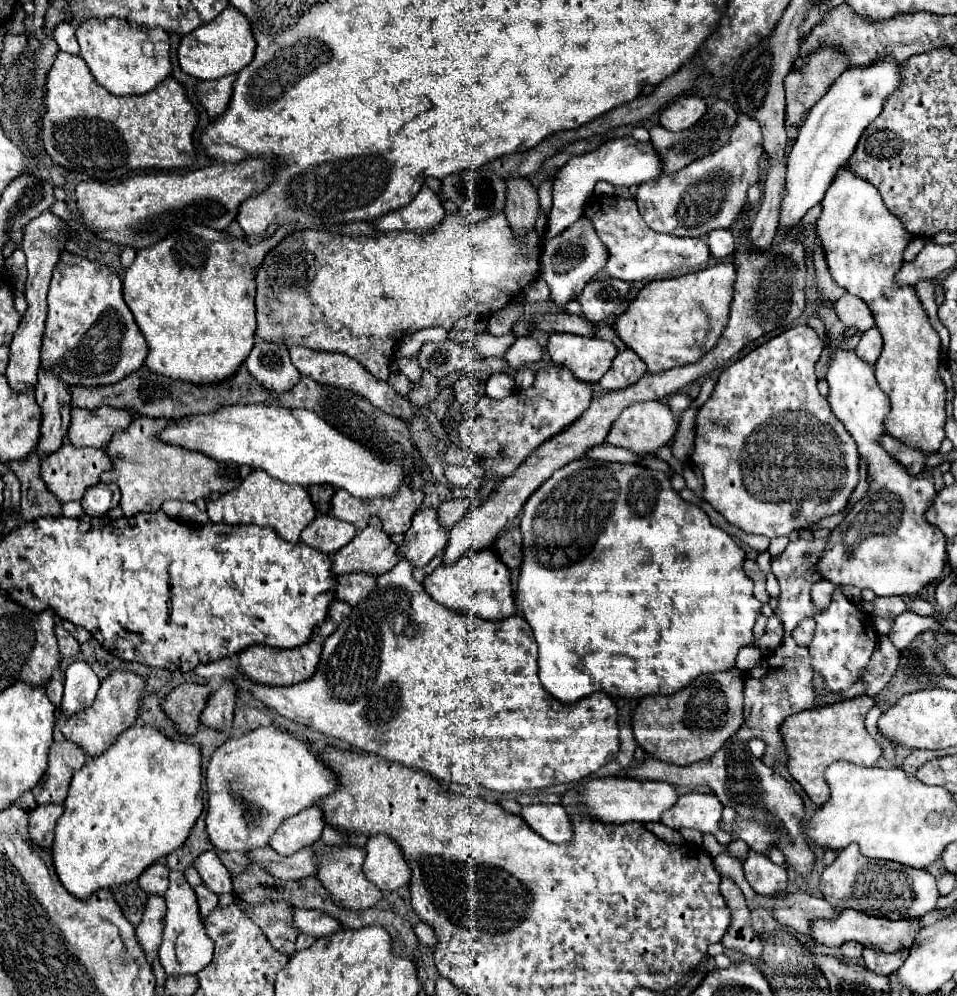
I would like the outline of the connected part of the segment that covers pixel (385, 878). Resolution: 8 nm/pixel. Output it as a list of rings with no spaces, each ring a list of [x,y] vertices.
[[[371,836],[367,846],[367,856],[363,862],[363,872],[367,880],[383,892],[393,892],[401,886],[407,886],[411,870],[399,850],[399,846],[389,840],[389,836]]]

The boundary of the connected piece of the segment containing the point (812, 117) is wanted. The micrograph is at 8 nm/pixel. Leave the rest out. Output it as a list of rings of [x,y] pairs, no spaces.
[[[881,60],[867,68],[851,68],[845,70],[831,84],[829,92],[807,112],[799,136],[787,156],[785,196],[781,200],[779,216],[781,234],[797,228],[807,210],[823,200],[837,170],[847,164],[863,130],[881,114],[885,98],[899,86],[899,82],[899,64],[891,60]]]

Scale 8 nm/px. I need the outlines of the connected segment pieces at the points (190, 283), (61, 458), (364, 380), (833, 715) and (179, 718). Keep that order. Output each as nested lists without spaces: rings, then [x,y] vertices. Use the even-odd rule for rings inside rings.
[[[193,226],[139,250],[135,262],[125,270],[123,296],[149,346],[145,366],[155,374],[173,380],[189,380],[191,384],[217,384],[219,380],[233,376],[255,344],[255,270],[267,250],[287,234],[285,227],[280,226],[272,238],[249,246],[245,240],[235,240],[227,232]]]
[[[63,444],[57,452],[43,458],[43,482],[47,482],[49,492],[57,496],[59,502],[81,500],[83,492],[95,486],[95,482],[99,482],[101,472],[109,470],[111,466],[111,458],[103,448],[75,448],[71,444]]]
[[[289,346],[289,352],[291,352],[291,360],[295,364],[295,368],[303,374],[303,376],[309,376],[313,378],[315,382],[323,384],[323,386],[333,386],[333,388],[345,388],[345,390],[351,390],[359,396],[363,396],[365,400],[369,400],[375,408],[379,408],[383,414],[391,414],[395,418],[401,418],[405,422],[411,422],[415,416],[417,416],[417,410],[413,408],[413,404],[397,394],[387,382],[381,382],[377,380],[373,374],[369,374],[357,360],[345,356],[345,354],[337,354],[337,352],[315,352],[315,350],[309,350],[309,348],[301,348],[301,346]]]
[[[857,696],[831,706],[797,712],[783,722],[783,736],[787,744],[785,766],[813,804],[821,806],[829,800],[829,788],[823,778],[823,772],[829,764],[845,760],[859,766],[873,766],[873,762],[881,756],[877,740],[873,740],[865,730],[865,714],[869,712],[869,708],[873,708],[873,698]]]
[[[181,684],[167,694],[163,700],[163,712],[175,724],[179,734],[191,736],[199,730],[199,714],[209,694],[211,688],[201,684]]]

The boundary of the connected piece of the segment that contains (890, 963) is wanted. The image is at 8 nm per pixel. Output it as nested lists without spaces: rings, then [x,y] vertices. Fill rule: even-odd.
[[[907,948],[903,952],[891,952],[891,954],[885,954],[885,952],[875,952],[875,950],[863,950],[863,960],[865,960],[865,966],[877,974],[885,974],[889,976],[891,972],[899,970],[903,966],[903,962],[907,960]]]

